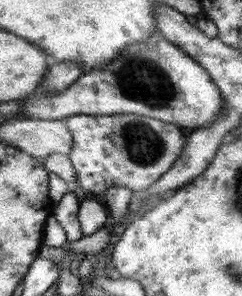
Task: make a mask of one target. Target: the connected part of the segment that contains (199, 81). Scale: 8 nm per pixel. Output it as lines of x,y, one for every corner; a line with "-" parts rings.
158,34
152,35
149,42
127,45
125,51
114,57
107,65
83,74
75,81
75,84
62,92
43,96
41,88
38,87
31,95
27,96
27,99
24,99
24,102
25,106
19,114
25,113
33,119
63,120
77,114
106,116
132,113
153,117
153,119
179,127
189,127
189,129
207,126
217,116
220,117
224,108
224,98
205,68
201,67
189,54
181,51
173,43
165,41

